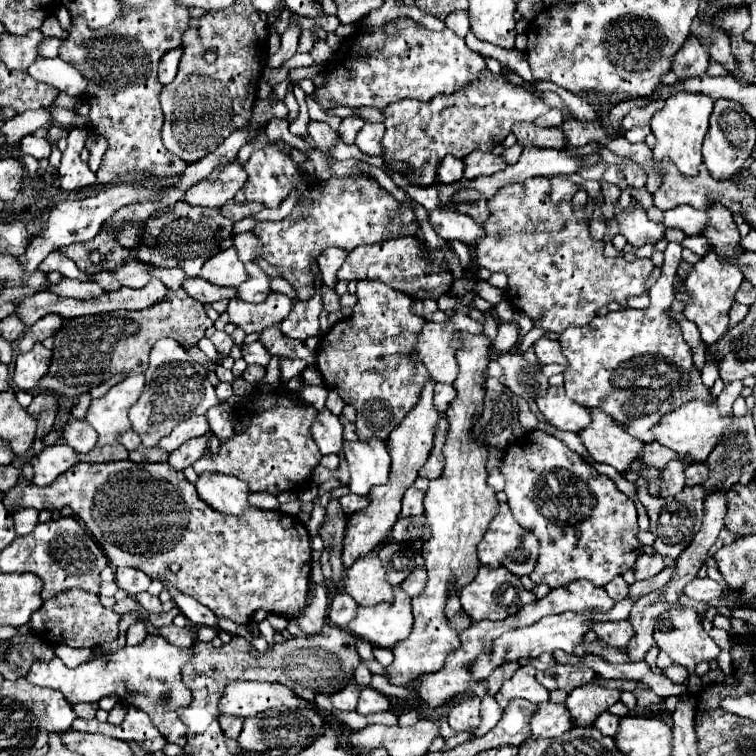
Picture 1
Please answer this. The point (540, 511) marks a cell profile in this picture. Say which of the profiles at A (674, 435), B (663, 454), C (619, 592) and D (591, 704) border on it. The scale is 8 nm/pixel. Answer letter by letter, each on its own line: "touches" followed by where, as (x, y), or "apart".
A: apart
B: apart
C: touches (611, 579)
D: apart

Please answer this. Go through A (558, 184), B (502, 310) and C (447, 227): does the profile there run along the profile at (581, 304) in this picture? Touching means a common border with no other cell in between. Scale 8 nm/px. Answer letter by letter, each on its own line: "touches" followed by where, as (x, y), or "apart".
A: touches (550, 198)
B: touches (510, 304)
C: touches (483, 237)

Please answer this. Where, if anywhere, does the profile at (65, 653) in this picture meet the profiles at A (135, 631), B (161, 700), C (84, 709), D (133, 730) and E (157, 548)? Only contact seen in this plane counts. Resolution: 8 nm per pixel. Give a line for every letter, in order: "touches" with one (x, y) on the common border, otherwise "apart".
A: apart
B: touches (78, 664)
C: apart
D: apart
E: apart

